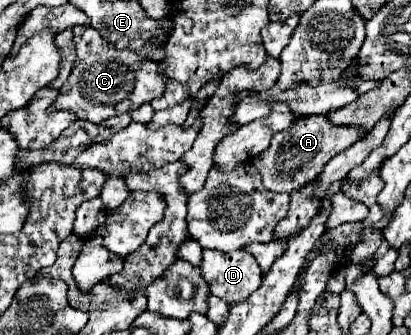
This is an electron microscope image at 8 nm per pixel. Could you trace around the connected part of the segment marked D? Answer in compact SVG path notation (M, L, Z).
M205 248L201 272L211 294L223 298L227 304L245 300L259 288L263 276L255 258L245 250L225 254Z

